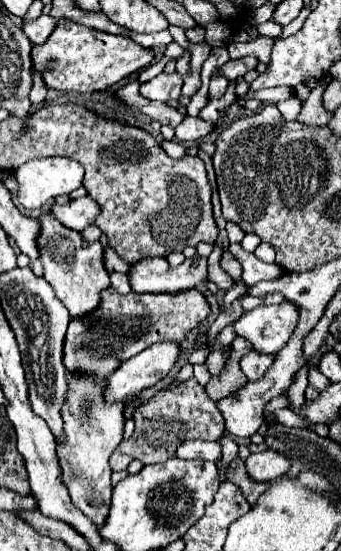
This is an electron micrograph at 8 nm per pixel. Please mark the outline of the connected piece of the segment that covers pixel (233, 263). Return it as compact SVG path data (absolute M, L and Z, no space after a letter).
M224 251L222 259L220 259L220 267L232 277L232 279L240 279L242 273L242 266L228 251Z

